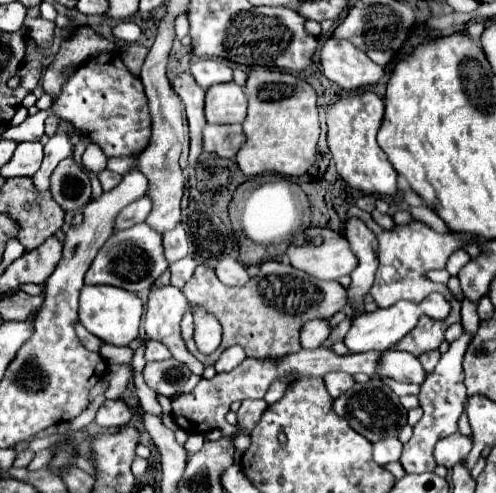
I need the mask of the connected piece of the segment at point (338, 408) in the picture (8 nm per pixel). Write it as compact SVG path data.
M378 377L370 379L368 383L356 383L344 395L340 395L334 401L334 411L340 417L346 417L348 425L372 443L384 437L398 437L400 429L406 425L406 409L400 405L392 389L388 389L388 385L384 385Z

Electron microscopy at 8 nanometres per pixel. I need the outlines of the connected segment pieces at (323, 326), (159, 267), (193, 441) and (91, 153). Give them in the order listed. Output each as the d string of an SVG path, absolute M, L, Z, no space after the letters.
M312 319L304 325L300 339L302 339L302 347L304 349L316 349L322 345L322 341L330 335L330 325L324 319Z
M140 223L124 233L114 233L108 243L100 249L94 263L86 273L86 285L114 285L126 291L148 291L154 281L168 269L168 261L164 257L162 235L154 231L150 225Z
M201 433L190 434L184 445L184 448L188 452L194 453L199 451L203 447L204 442L205 442L205 437L203 434Z
M90 143L90 145L86 147L82 159L84 159L86 167L92 169L94 173L100 173L102 169L106 169L106 157L104 157L104 153L100 153L100 147L94 145L94 143Z

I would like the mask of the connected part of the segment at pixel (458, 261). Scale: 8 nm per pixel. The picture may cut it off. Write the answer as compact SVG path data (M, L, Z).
M458 249L458 251L454 251L454 253L450 255L448 265L446 265L446 271L448 271L450 275L456 275L468 261L470 261L470 255L468 255L464 249Z

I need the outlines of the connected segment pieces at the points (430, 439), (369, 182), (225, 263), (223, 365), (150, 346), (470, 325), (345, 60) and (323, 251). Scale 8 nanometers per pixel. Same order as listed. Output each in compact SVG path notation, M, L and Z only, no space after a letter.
M462 333L456 341L450 343L450 349L442 355L436 369L426 377L422 383L422 389L418 393L420 407L424 409L422 419L414 425L414 435L408 443L404 443L404 451L400 457L400 463L406 473L424 473L434 471L436 461L432 461L432 449L440 437L448 437L458 431L458 419L464 413L466 407L466 385L464 385L464 371L462 371L462 359L466 353L468 343L472 341L470 333Z
M364 91L358 95L338 99L326 115L326 125L328 125L328 149L336 161L336 169L340 177L352 189L388 197L398 191L398 185L396 185L398 173L394 171L386 153L376 143L376 133L380 129L382 117L384 117L382 99L372 91Z
M224 257L224 259L218 261L216 275L220 277L220 281L224 285L246 285L248 279L250 279L246 267L232 257Z
M234 345L234 347L228 347L220 359L216 361L216 371L232 371L234 367L238 367L242 361L246 359L246 353L244 349L240 349L240 345Z
M150 339L150 341L146 343L144 357L146 357L146 361L162 361L162 359L170 359L172 355L170 355L170 349L168 349L164 343Z
M464 297L462 299L462 325L464 325L464 329L472 329L472 335L474 335L478 329L478 323L480 323L480 319L476 313L476 305Z
M328 37L320 45L322 73L346 91L358 91L382 79L384 69L350 41Z
M308 229L308 237L320 239L320 241L310 241L302 247L288 247L286 257L292 267L306 271L308 275L316 279L338 279L342 275L350 275L358 259L350 249L350 243L346 237L340 235L340 231L334 229Z

